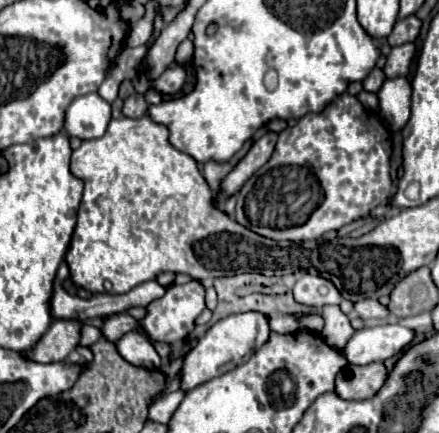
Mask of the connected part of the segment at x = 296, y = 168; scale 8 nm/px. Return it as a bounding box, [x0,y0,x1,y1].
[236,93,392,239]

